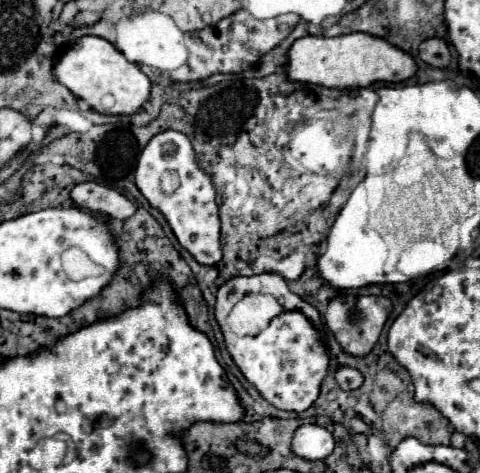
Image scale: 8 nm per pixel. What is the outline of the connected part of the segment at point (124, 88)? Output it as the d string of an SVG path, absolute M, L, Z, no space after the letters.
M86 35L68 45L54 61L52 75L78 99L86 101L88 107L106 115L136 113L150 97L150 79L138 69L136 63L130 63L110 41L102 37Z

